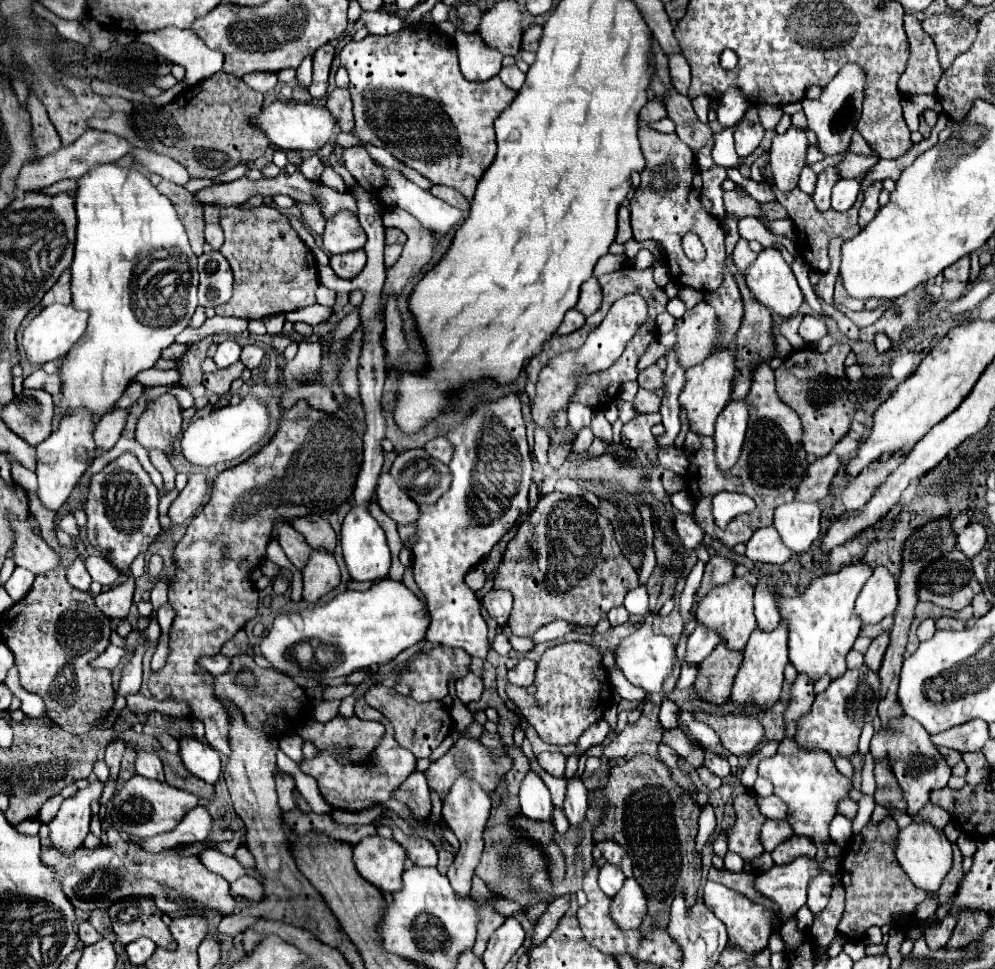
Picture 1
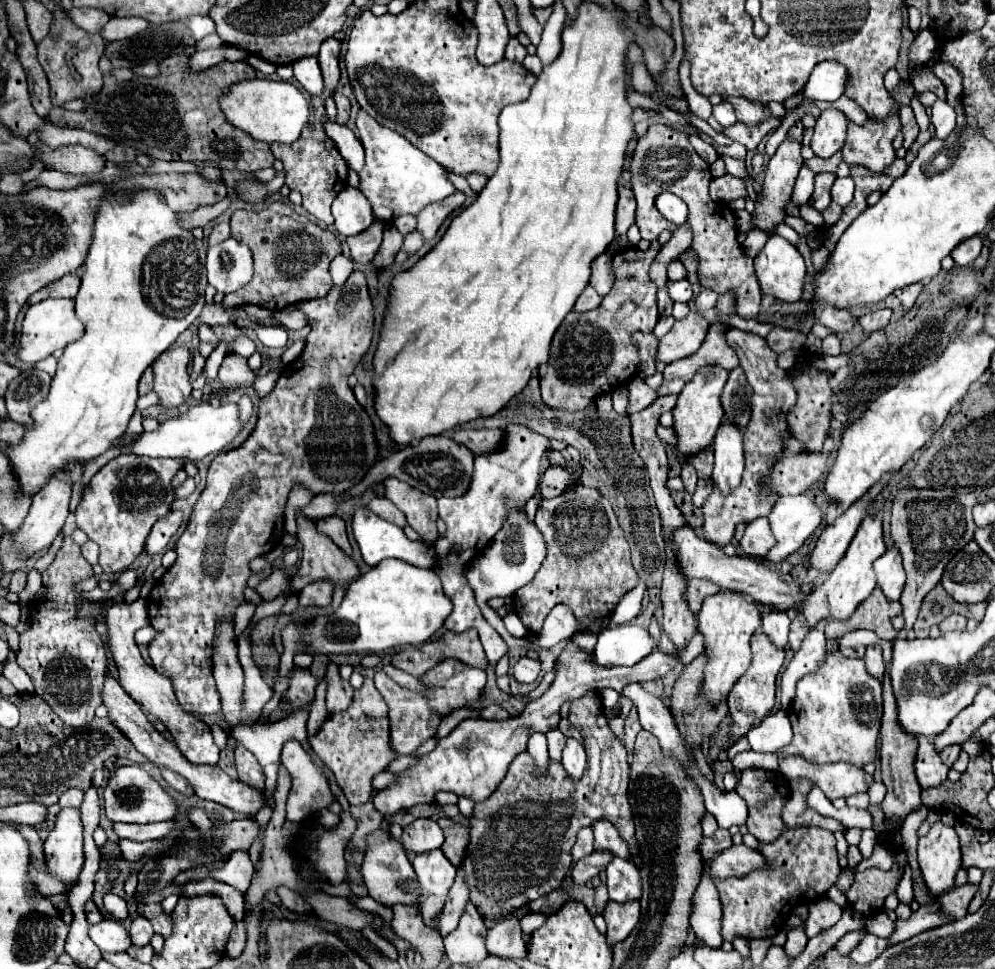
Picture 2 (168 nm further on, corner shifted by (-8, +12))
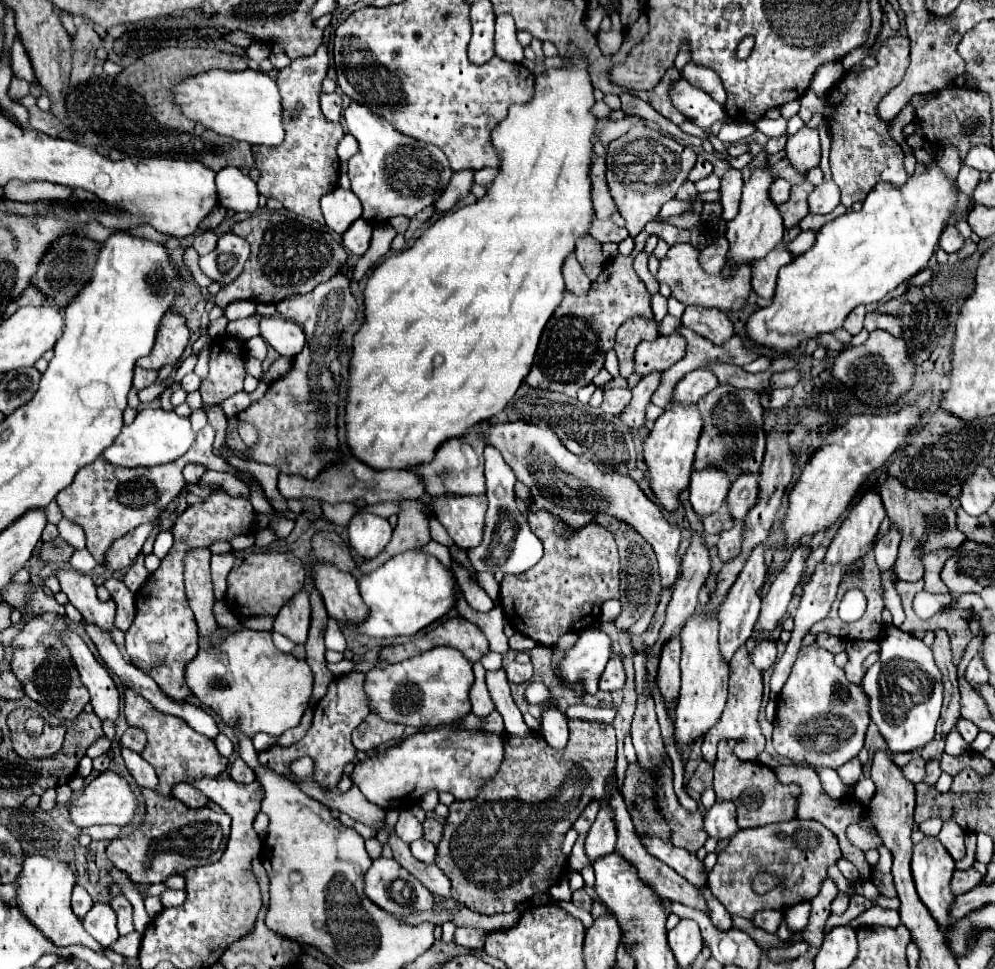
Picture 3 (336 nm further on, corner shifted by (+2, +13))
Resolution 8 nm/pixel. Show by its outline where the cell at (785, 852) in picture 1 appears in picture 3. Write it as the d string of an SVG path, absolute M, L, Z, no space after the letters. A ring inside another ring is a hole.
M793 819L785 823L773 823L769 827L741 829L719 853L719 859L709 873L707 885L733 917L753 921L757 911L763 909L783 911L785 907L811 901L817 895L823 879L827 877L827 867L837 863L839 857L841 849L837 839L831 835L827 827L823 827L817 821ZM759 873L769 873L777 877L779 885L763 895L755 893L753 879Z

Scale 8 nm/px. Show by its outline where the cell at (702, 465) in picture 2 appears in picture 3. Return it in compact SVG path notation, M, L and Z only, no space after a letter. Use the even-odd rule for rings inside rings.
M719 383L709 395L701 397L697 403L705 419L705 427L699 437L699 447L695 455L695 469L701 469L709 463L723 467L731 479L737 479L741 473L759 471L765 453L765 431L763 431L763 407L759 403L759 393L751 389L737 389L729 383Z

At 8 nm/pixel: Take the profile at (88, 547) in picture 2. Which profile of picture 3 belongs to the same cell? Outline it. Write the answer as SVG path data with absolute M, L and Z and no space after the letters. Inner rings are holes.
M63 519L59 525L57 525L58 532L60 537L63 537L69 545L73 545L75 549L81 549L85 543L83 543L83 539L81 539L81 527L79 525L75 525L75 523L71 523L71 521L67 521L67 519Z

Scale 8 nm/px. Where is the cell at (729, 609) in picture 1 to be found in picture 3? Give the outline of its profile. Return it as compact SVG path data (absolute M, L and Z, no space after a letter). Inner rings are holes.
M717 611L693 613L683 629L681 629L681 691L675 707L675 741L677 745L685 745L705 735L709 727L713 727L715 719L721 717L721 711L727 701L727 679L729 679L729 663L725 663L719 651L719 615Z

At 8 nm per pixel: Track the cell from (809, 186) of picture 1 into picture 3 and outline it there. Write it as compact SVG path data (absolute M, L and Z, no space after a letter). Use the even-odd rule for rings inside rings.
M777 179L773 183L773 189L771 189L771 195L775 199L775 203L787 203L789 201L789 193L791 193L791 183L787 179Z

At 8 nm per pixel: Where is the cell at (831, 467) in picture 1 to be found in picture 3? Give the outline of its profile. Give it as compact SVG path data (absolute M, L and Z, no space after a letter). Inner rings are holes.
M745 473L737 481L733 481L731 491L727 495L727 505L735 521L741 521L759 497L759 473Z

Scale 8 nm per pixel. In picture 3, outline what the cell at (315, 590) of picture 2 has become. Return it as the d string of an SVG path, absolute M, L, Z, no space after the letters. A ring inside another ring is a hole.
M301 589L291 597L291 601L279 611L273 631L289 637L293 643L305 643L311 623L311 603L309 593Z

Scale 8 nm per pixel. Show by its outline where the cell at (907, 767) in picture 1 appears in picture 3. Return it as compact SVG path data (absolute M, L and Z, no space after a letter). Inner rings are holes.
M917 753L917 759L913 759L913 763L907 763L903 767L903 773L911 783L921 783L925 779L925 759Z

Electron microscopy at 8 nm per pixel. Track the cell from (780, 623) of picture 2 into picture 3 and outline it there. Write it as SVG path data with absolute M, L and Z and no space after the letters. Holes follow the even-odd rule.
M757 639L755 641L757 645L753 645L753 653L751 653L751 659L753 663L765 671L769 669L775 659L777 659L777 641L771 641L771 639Z

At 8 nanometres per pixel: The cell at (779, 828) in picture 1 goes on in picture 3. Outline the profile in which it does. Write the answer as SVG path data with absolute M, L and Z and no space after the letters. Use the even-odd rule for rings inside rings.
M783 765L777 773L777 779L783 783L783 785L789 785L789 783L795 783L801 787L801 795L797 799L797 807L795 807L795 813L797 813L797 819L813 819L813 821L819 821L823 823L829 831L833 831L833 835L839 839L839 847L841 847L841 853L845 859L849 859L861 873L863 879L869 879L871 877L871 867L867 865L865 857L863 857L863 851L853 847L847 837L845 837L845 829L851 825L851 823L857 823L863 815L863 805L859 805L853 797L843 797L839 801L835 799L829 799L827 793L823 791L821 787L821 781L817 777L817 773L811 769L811 767L805 767L805 765Z

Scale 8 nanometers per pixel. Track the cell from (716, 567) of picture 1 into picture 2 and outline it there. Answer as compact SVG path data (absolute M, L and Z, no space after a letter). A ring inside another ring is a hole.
M691 580L689 586L687 586L687 604L691 608L693 614L699 612L703 600L711 594L717 594L719 592L719 586L713 584L713 582L707 582L707 580Z

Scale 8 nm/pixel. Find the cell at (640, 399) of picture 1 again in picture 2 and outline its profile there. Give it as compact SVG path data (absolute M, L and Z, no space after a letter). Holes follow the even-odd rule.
M639 376L629 382L629 404L627 404L627 414L645 410L657 400L657 394L653 388L649 388Z

